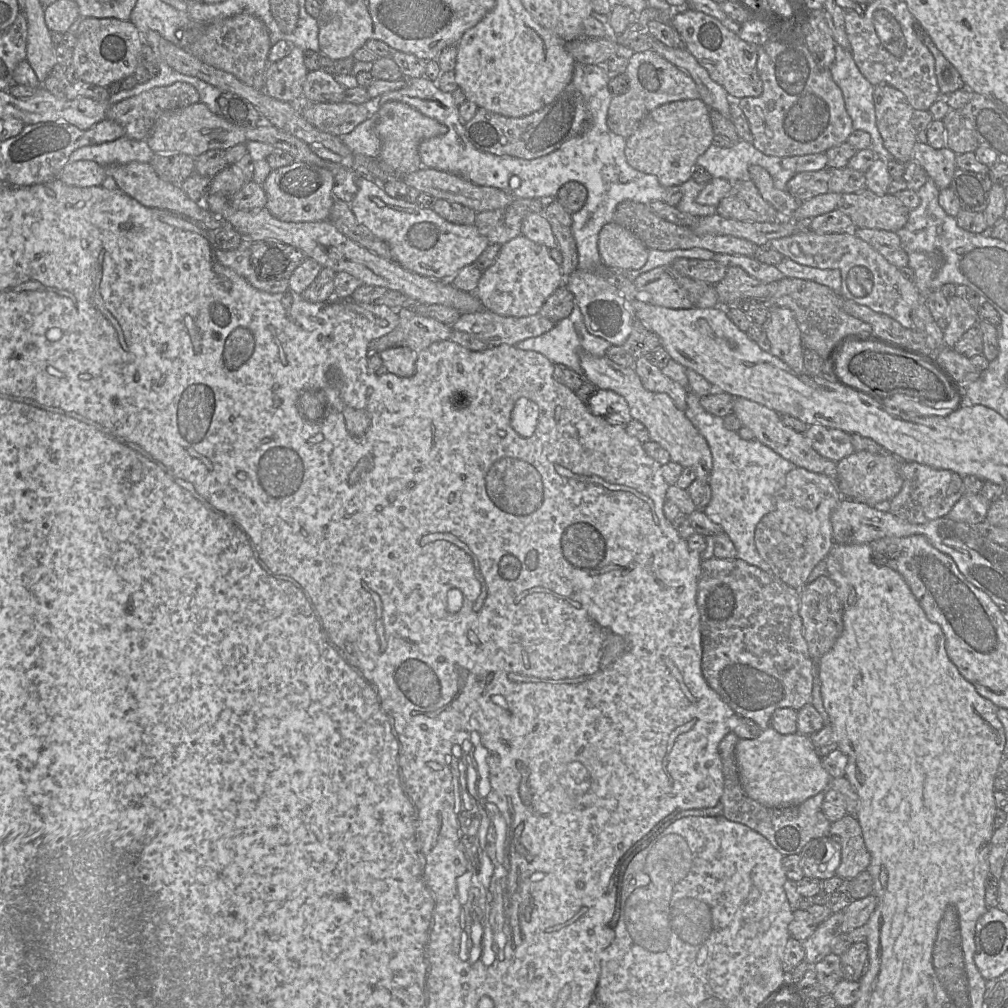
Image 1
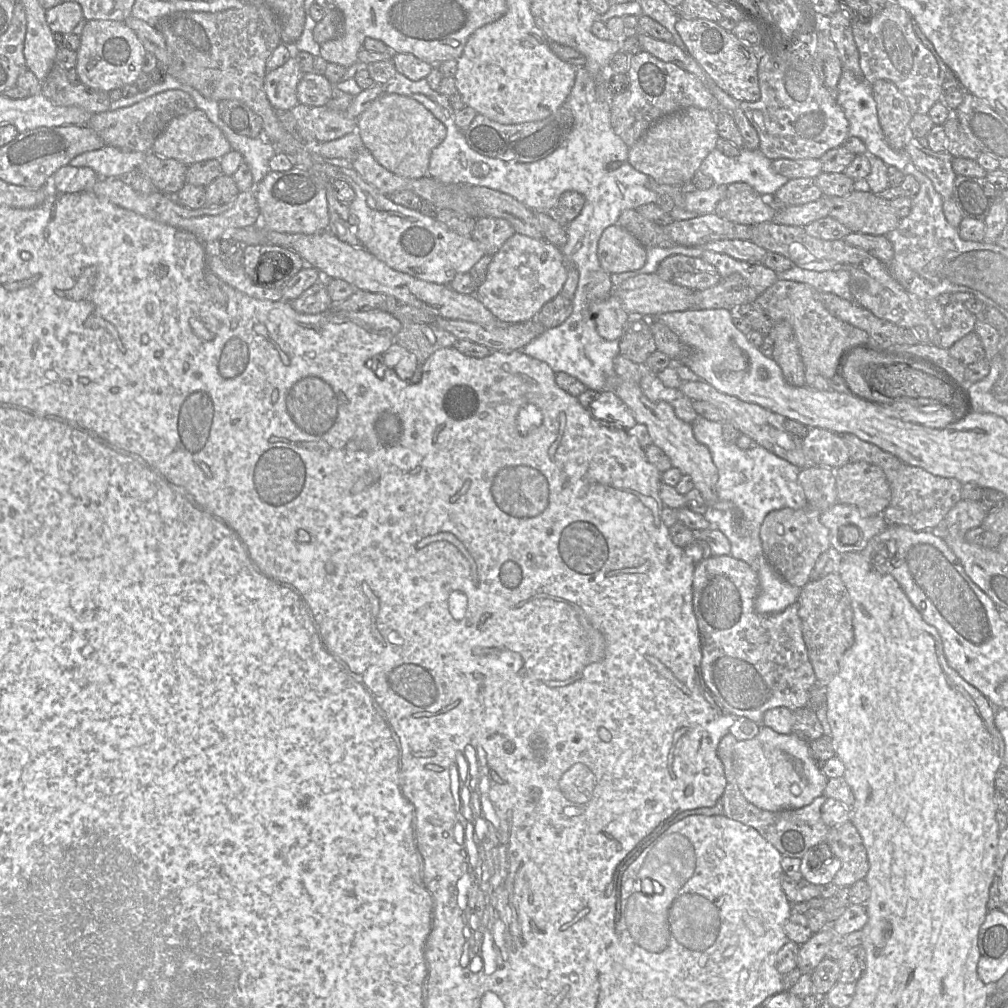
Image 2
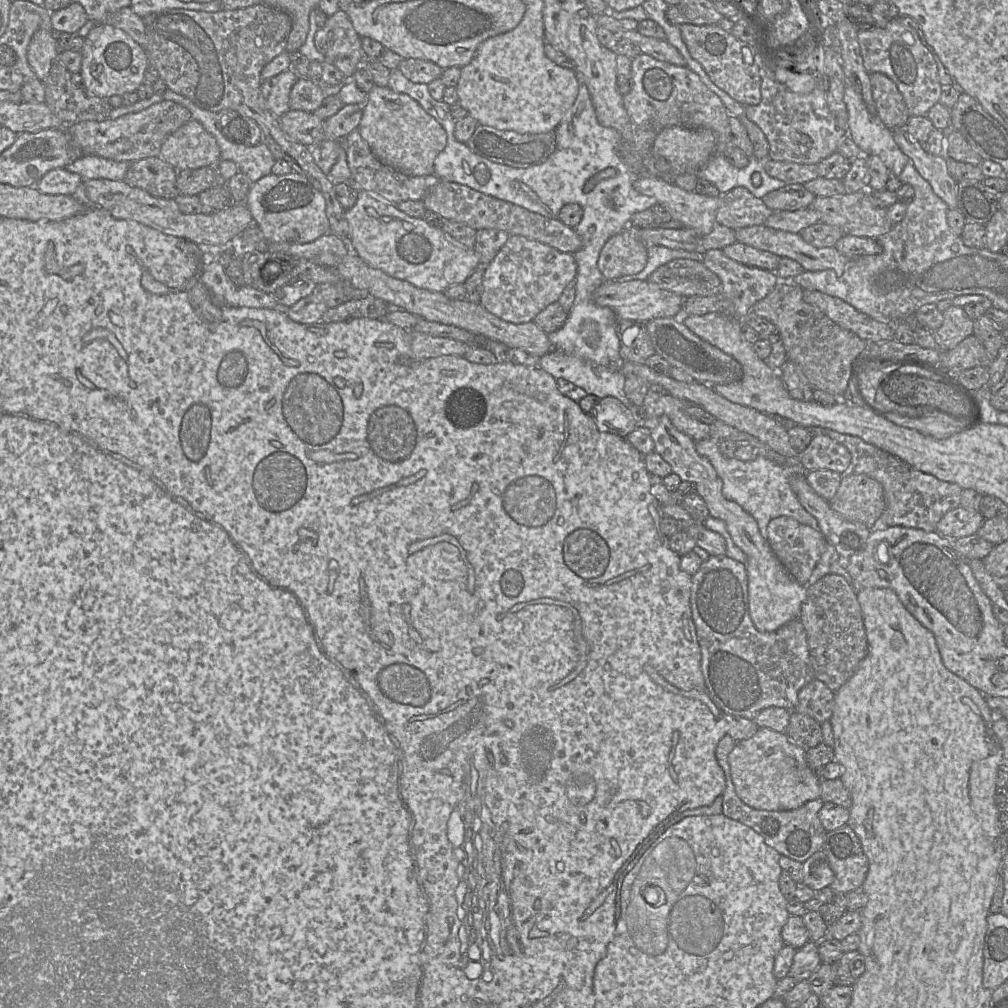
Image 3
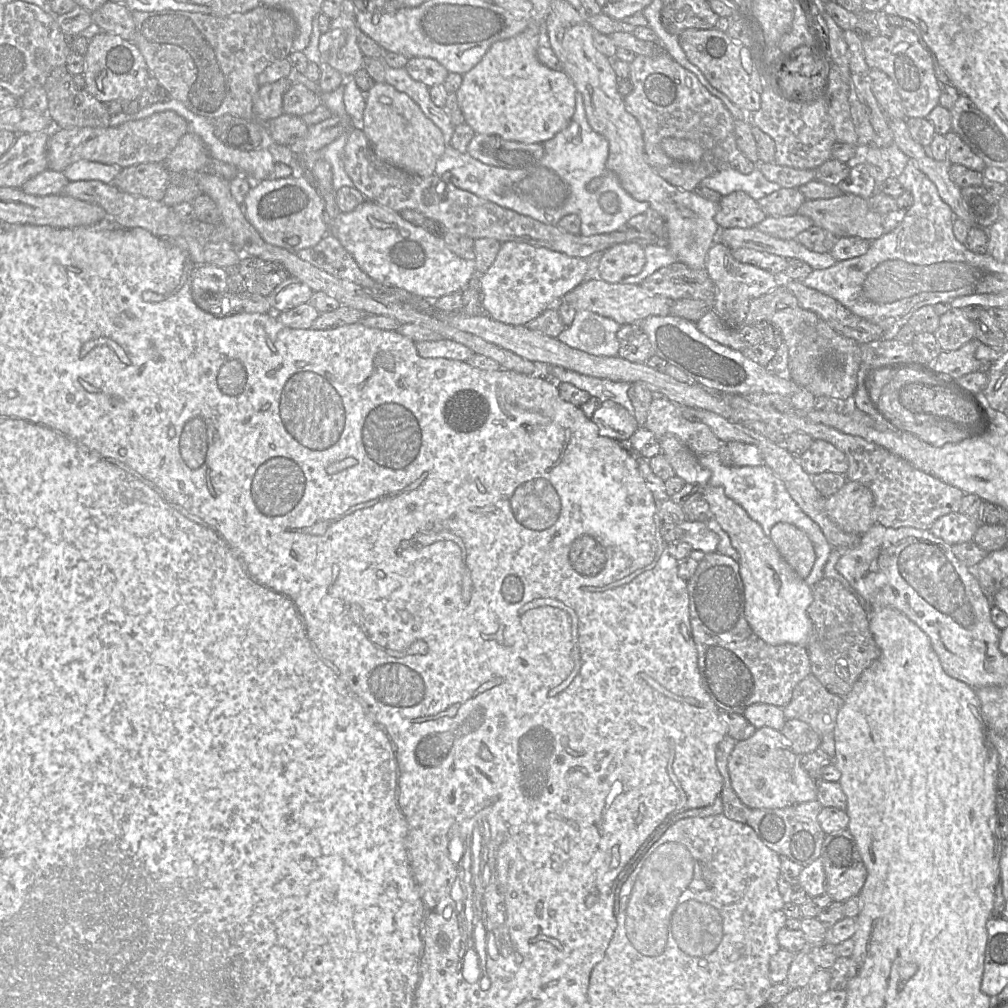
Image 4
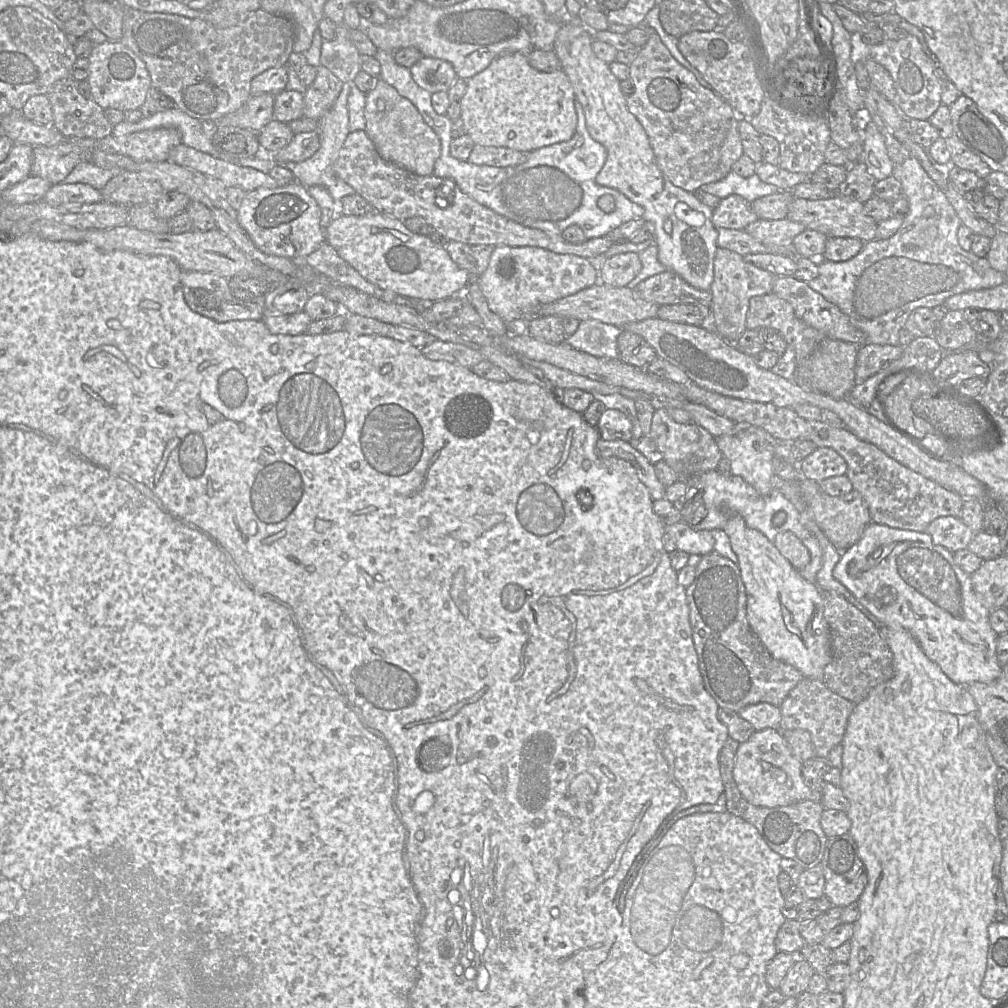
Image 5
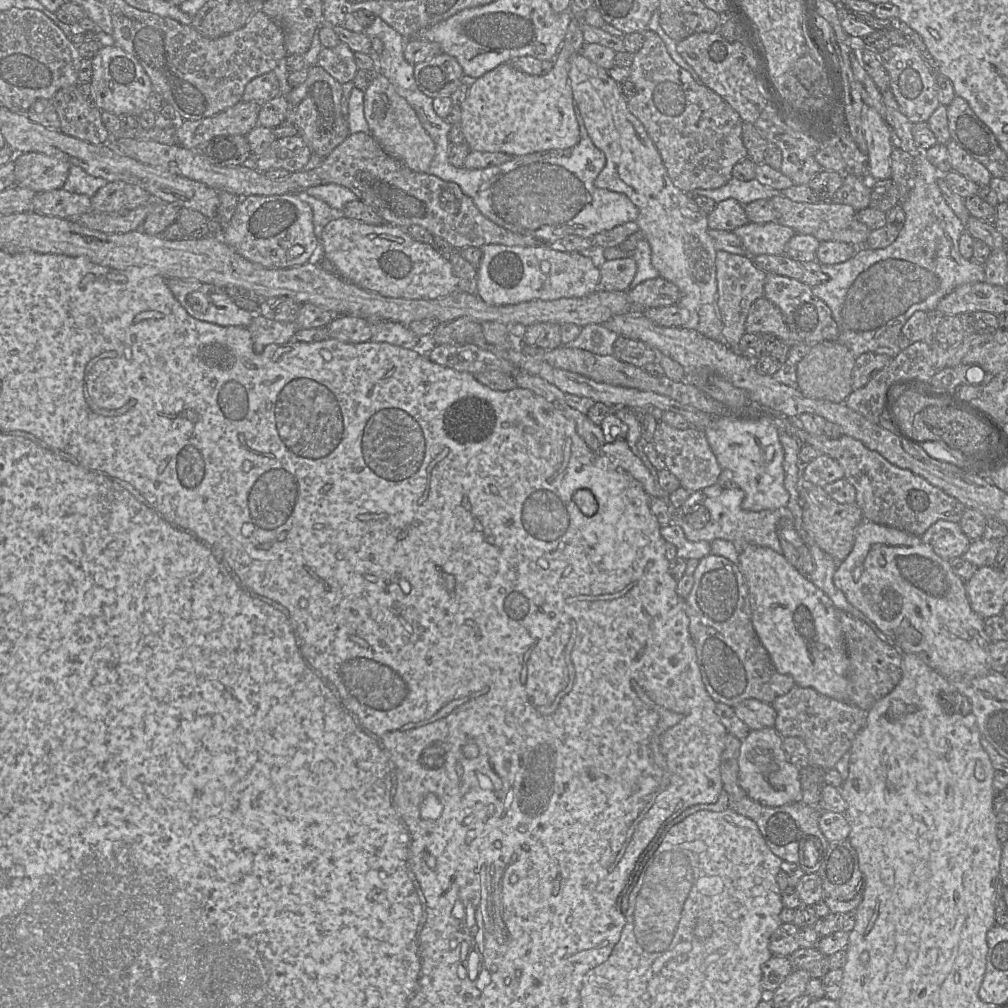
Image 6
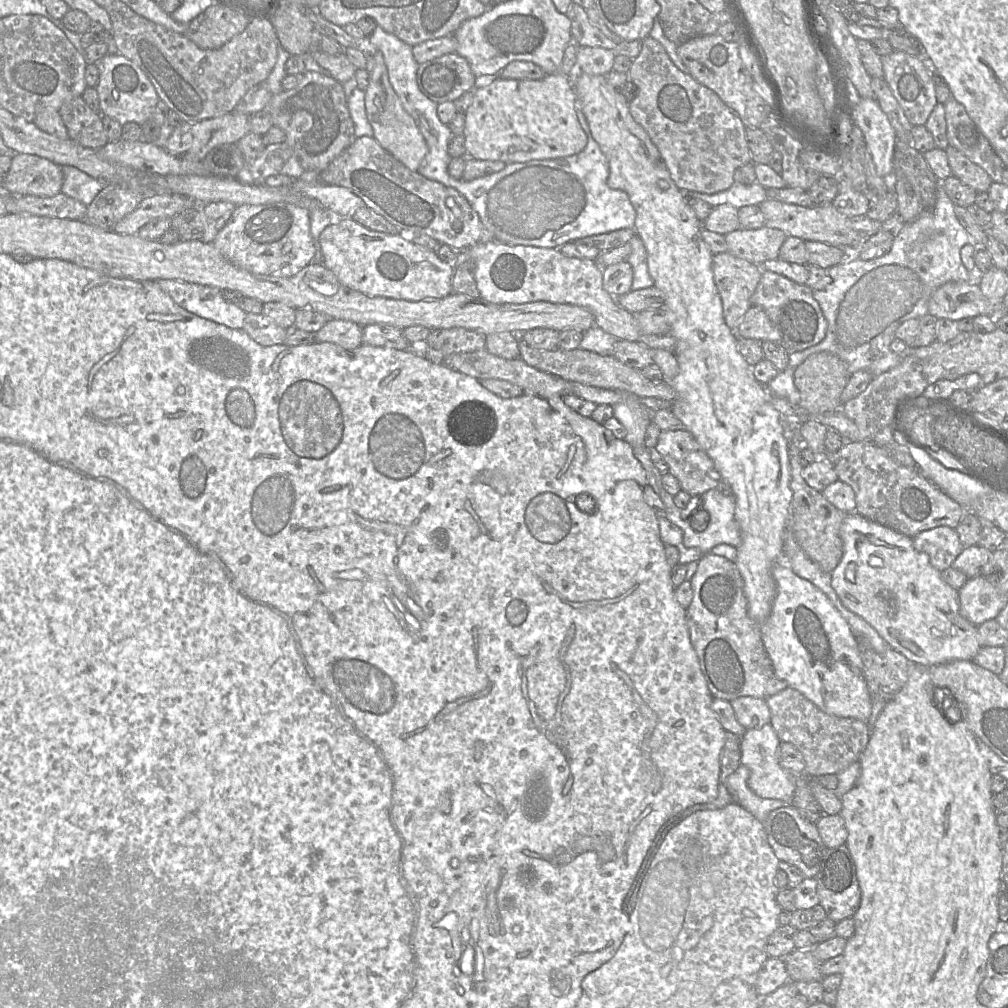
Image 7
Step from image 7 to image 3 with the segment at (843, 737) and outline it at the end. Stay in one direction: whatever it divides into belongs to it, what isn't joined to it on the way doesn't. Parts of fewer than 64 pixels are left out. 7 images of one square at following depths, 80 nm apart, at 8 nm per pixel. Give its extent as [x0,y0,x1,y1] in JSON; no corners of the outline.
[792,678,835,724]

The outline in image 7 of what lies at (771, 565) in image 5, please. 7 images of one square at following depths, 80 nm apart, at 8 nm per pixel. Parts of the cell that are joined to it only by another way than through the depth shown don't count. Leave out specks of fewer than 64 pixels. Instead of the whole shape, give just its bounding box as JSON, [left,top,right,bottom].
[760,561,872,722]

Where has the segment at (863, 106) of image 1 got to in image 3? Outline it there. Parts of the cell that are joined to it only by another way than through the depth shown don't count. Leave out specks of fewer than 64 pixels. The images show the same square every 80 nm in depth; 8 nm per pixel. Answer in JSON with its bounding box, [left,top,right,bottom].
[844,86,910,176]

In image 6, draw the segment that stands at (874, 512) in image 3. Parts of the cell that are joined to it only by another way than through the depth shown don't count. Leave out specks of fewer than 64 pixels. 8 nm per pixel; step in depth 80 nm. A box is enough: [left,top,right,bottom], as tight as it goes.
[797,462,864,563]

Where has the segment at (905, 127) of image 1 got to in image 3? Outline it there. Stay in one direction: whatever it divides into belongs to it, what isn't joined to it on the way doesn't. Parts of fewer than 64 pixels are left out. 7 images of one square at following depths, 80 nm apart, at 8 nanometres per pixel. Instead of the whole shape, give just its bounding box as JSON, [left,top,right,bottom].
[869,73,910,130]

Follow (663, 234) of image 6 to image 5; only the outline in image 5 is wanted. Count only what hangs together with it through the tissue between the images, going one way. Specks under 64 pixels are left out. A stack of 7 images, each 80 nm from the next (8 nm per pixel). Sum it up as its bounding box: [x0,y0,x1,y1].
[554,23,718,291]

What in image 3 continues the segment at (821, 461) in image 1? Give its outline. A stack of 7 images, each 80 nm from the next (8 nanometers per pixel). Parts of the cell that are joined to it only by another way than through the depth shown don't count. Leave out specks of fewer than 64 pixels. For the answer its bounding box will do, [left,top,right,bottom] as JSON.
[621,361,799,461]

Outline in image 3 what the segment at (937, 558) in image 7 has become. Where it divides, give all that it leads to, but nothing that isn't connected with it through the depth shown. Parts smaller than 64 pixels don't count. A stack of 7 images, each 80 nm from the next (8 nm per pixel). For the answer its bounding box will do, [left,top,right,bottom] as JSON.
[936,506,983,540]

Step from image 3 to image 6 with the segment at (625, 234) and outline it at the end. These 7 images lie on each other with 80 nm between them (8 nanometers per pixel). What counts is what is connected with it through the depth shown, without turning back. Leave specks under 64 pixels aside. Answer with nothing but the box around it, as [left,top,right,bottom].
[599,256,637,291]

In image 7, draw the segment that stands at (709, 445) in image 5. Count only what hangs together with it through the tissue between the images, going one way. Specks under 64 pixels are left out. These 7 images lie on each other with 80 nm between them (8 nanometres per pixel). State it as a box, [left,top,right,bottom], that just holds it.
[655,430,719,497]

